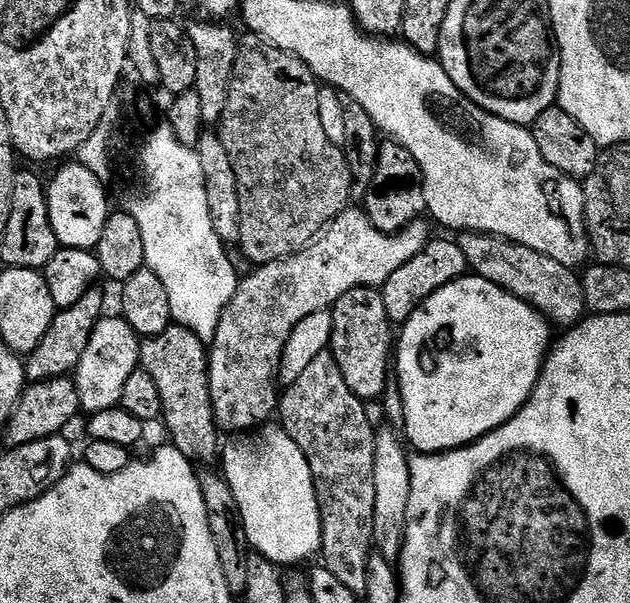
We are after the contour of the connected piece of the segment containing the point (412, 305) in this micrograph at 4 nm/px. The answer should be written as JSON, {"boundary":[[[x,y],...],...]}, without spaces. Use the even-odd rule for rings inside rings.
{"boundary":[[[432,238],[405,266],[400,266],[382,286],[382,294],[385,298],[385,310],[389,313],[392,325],[402,326],[428,298],[437,290],[449,286],[454,280],[460,280],[468,275],[469,269],[465,262],[465,254],[461,254],[461,246],[454,239],[439,240]]]}

